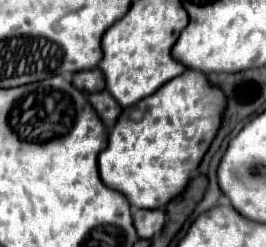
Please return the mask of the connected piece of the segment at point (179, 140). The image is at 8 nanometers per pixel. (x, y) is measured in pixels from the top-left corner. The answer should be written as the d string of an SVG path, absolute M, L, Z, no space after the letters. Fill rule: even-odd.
M187 70L187 72L179 74L177 78L169 80L169 82L167 82L167 84L163 84L155 94L151 94L151 96L143 98L141 102L137 102L137 104L135 104L135 106L131 106L131 108L125 108L125 110L121 112L121 116L117 118L115 128L109 132L109 146L99 154L99 174L101 174L103 184L105 184L105 186L109 186L111 190L115 190L115 192L123 194L123 196L129 200L129 204L131 204L133 208L145 208L145 210L163 208L171 198L175 198L179 192L183 192L183 188L187 186L187 182L189 182L189 174L199 166L201 158L203 158L203 156L205 156L205 152L209 150L211 140L213 140L213 138L215 138L215 134L217 134L217 128L219 128L219 124L221 124L221 114L223 114L223 110L225 110L225 96L223 96L223 92L221 92L219 88L213 88L201 72ZM133 112L137 112L137 114L139 114L139 118L133 118Z

